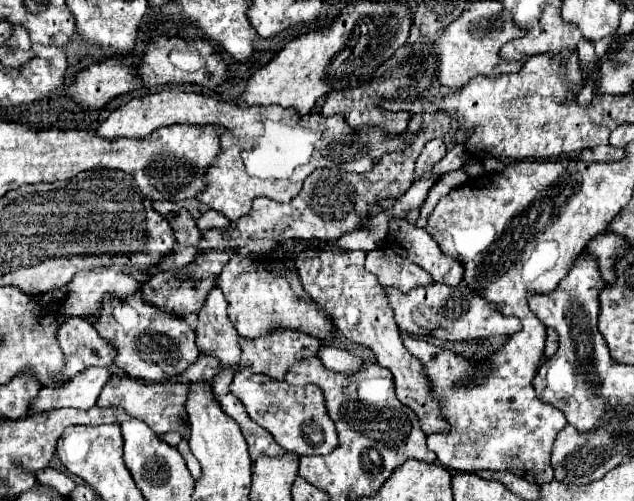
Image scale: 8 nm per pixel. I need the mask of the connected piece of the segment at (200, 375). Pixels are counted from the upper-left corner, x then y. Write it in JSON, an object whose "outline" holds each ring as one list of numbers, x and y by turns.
{"outline":[[199,353,197,361,185,371,185,375,179,377,181,383,191,383,191,381,211,381,217,373,221,371,221,363,213,355]]}

